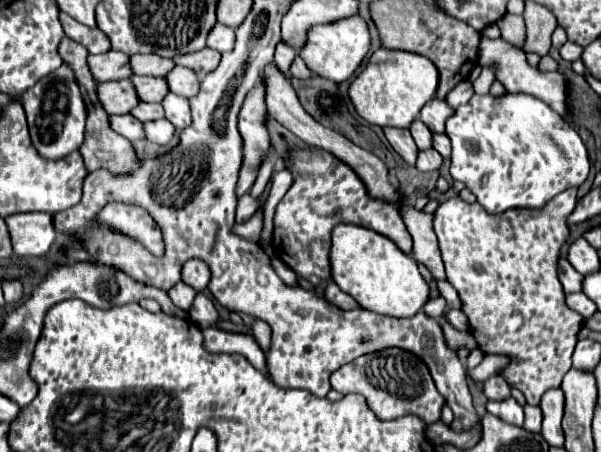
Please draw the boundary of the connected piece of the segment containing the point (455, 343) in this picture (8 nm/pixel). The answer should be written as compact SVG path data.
M442 315L438 321L442 323L442 331L444 331L446 343L448 343L448 347L450 347L452 351L458 351L458 349L462 349L462 347L466 347L466 349L476 349L476 347L478 347L478 345L474 343L474 335L470 335L468 331L458 331L458 329L450 327L450 323L446 323L446 317L444 317L444 315Z

